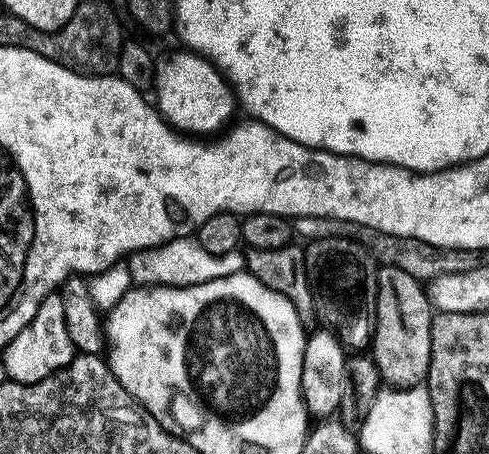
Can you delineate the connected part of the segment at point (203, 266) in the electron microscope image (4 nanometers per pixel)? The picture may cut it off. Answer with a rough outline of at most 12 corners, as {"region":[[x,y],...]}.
{"region":[[197,239],[128,256],[140,288],[187,288],[243,271],[241,251],[208,254]]}

